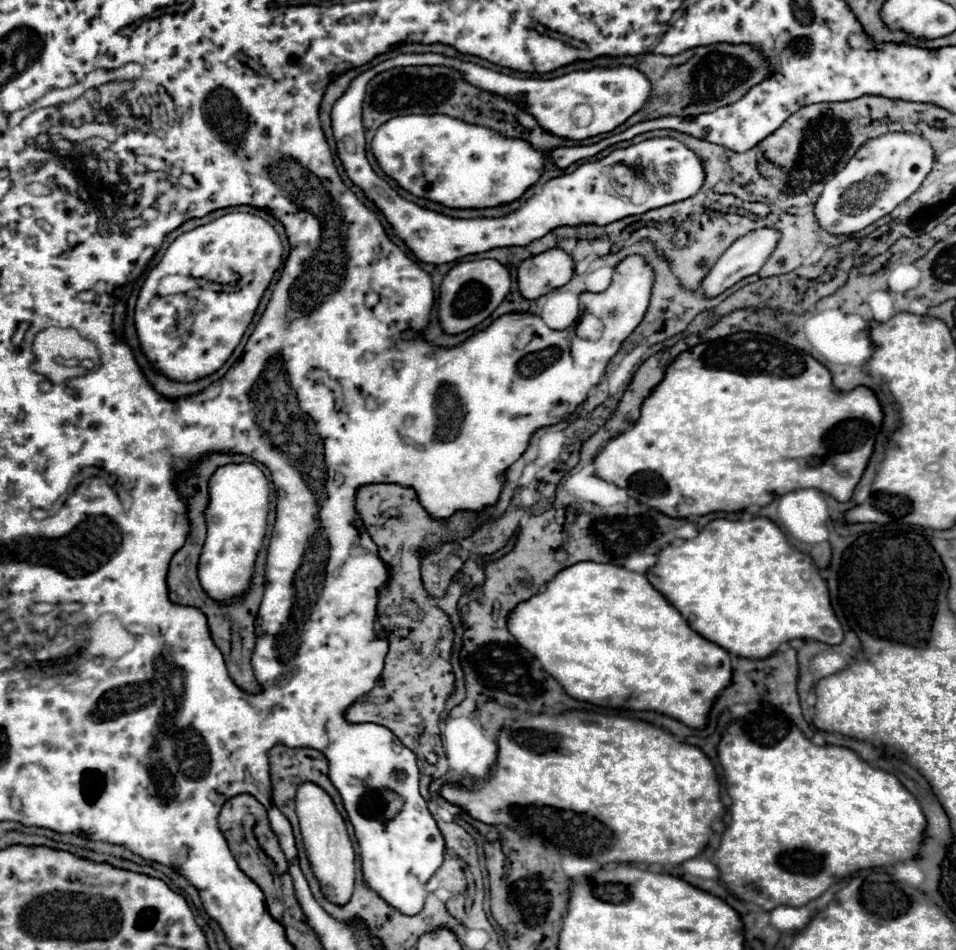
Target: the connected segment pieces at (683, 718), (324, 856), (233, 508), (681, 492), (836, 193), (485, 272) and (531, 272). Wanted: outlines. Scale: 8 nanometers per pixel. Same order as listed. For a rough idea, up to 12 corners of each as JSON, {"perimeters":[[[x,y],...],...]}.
{"perimeters":[[[576,562],[506,626],[576,700],[706,724],[730,656]],[[316,784],[296,792],[302,844],[322,894],[348,904],[354,848]],[[252,462],[208,480],[198,580],[220,604],[250,588],[268,492]],[[768,334],[666,368],[598,478],[672,518],[850,500],[882,422]],[[920,134],[864,142],[816,218],[858,232],[910,198],[934,164]],[[492,258],[460,262],[444,276],[440,324],[478,326],[510,290]],[[562,248],[518,266],[524,298],[536,300],[574,276]]]}

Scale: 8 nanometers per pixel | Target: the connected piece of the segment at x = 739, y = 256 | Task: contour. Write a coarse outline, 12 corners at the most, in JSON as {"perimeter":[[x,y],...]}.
{"perimeter":[[758,228],[738,238],[702,282],[718,296],[758,274],[780,232]]}

